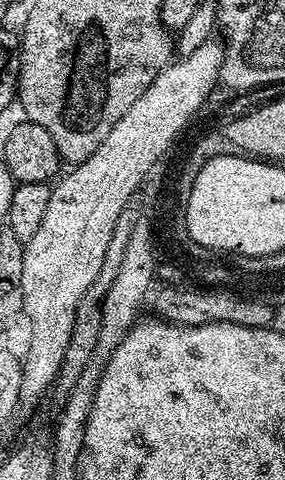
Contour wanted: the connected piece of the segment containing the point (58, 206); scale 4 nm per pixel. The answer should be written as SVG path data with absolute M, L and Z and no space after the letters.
M215 39L207 40L202 46L198 46L198 50L194 50L194 54L189 56L180 56L172 63L167 64L163 70L156 75L154 82L150 82L150 86L146 86L146 90L142 90L142 98L138 98L138 102L134 102L134 106L130 106L130 110L126 110L126 114L122 114L122 118L118 118L118 122L114 122L114 130L110 130L110 134L106 134L106 139L103 140L102 146L98 146L98 150L94 150L94 154L90 154L90 158L86 158L86 162L69 167L51 185L52 193L50 194L50 203L46 209L46 214L42 218L41 225L34 233L34 238L30 238L24 246L24 257L22 258L22 282L18 289L21 301L25 306L26 318L29 320L30 338L28 353L22 359L22 390L20 391L20 405L21 409L32 408L44 395L53 391L56 383L56 378L60 374L60 367L64 361L66 354L66 346L70 346L70 334L74 330L74 314L78 314L79 303L86 295L86 290L89 289L90 284L94 278L98 276L98 272L102 267L102 260L106 255L106 248L110 244L111 235L114 234L115 223L118 222L118 216L122 214L124 208L131 201L131 196L138 192L139 184L143 182L148 176L148 171L159 162L164 156L164 151L171 146L176 140L176 135L187 126L192 120L192 115L203 106L208 100L208 95L215 90L216 86L221 83L220 71L222 70L224 58L223 43L217 42Z

